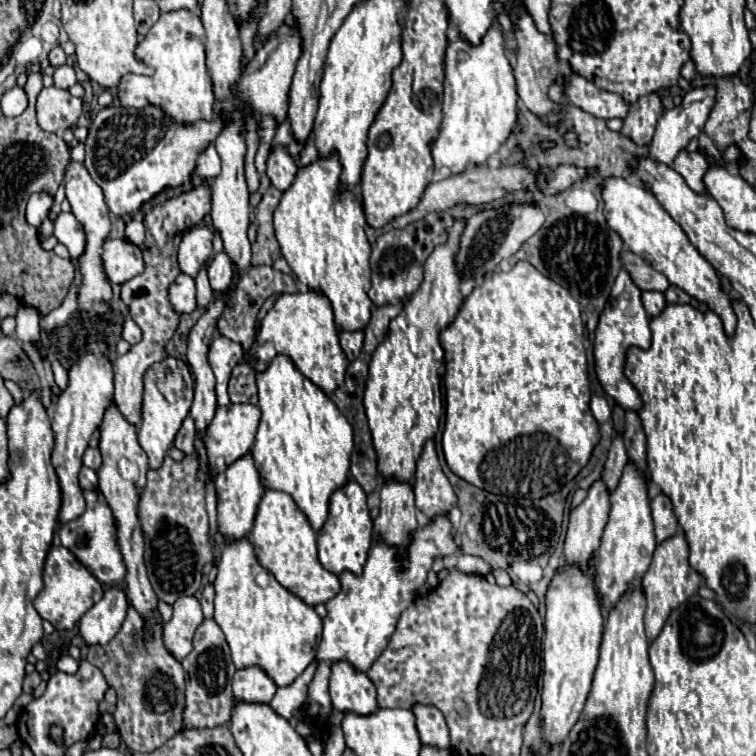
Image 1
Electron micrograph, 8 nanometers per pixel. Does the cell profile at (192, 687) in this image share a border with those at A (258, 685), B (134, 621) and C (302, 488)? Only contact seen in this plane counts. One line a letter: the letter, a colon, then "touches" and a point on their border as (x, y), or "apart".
A: touches (232, 686)
B: touches (184, 694)
C: apart

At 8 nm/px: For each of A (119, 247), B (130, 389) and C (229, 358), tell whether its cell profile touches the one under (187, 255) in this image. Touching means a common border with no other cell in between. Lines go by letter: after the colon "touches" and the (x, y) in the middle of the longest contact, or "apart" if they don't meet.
A: apart
B: touches (179, 244)
C: apart

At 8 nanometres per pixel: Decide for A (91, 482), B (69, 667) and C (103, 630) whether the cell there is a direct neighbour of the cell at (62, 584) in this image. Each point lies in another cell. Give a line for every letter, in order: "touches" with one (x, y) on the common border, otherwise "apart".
A: apart
B: apart
C: touches (91, 606)

